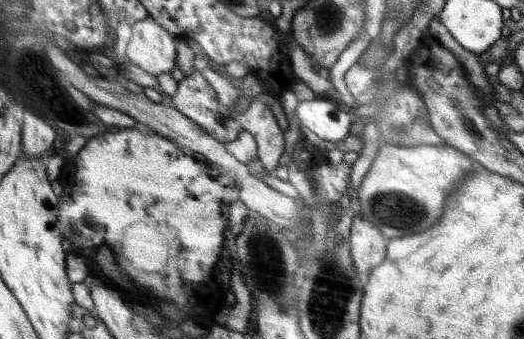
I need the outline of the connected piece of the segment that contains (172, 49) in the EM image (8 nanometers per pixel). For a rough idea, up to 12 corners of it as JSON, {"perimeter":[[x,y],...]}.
{"perimeter":[[151,16],[132,26],[131,64],[171,75],[175,36]]}

